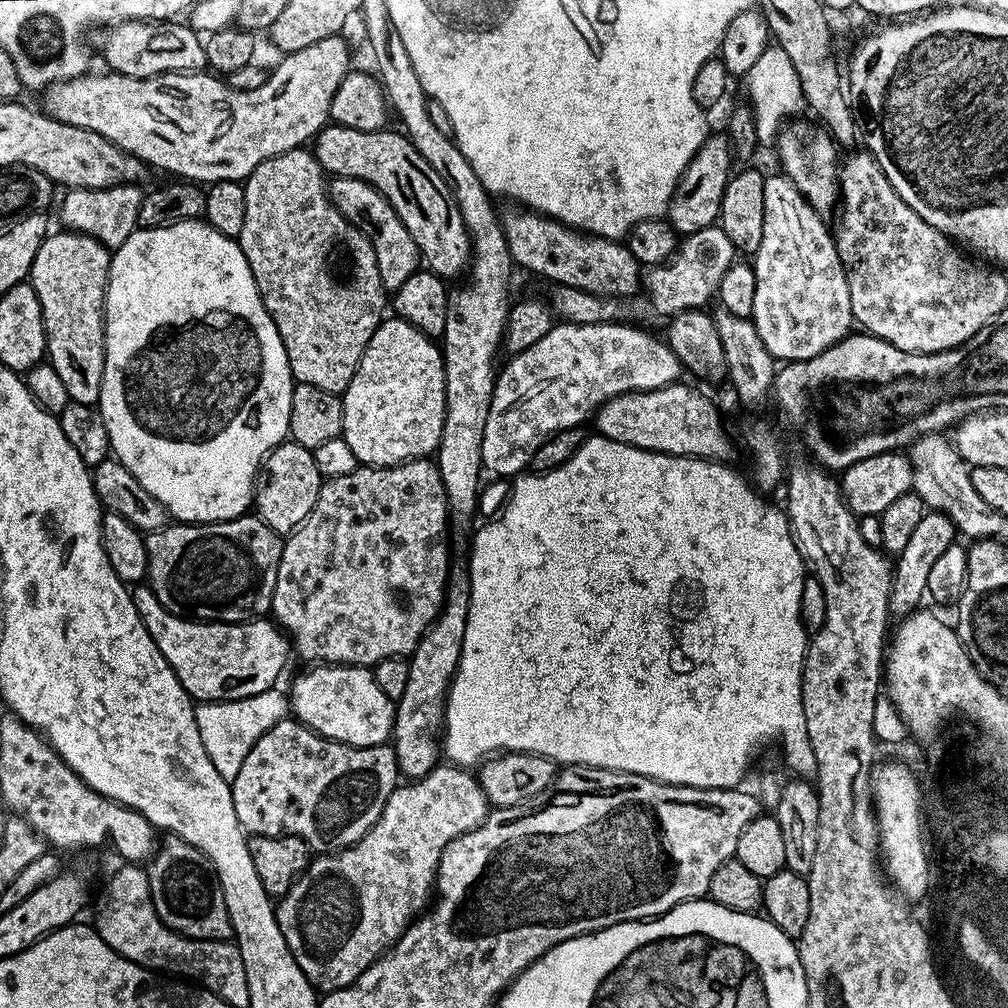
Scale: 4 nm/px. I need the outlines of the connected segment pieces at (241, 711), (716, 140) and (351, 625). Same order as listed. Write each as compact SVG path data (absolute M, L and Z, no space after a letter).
M279 687L268 688L262 694L254 694L250 698L237 700L209 700L195 705L198 734L202 734L202 746L206 746L206 754L210 754L210 762L214 762L214 770L222 774L230 782L242 770L242 762L246 762L246 754L278 722L289 715L290 700L280 693Z
M724 134L709 135L708 139L702 142L698 154L694 154L694 158L690 158L686 170L680 176L672 200L668 203L666 213L668 223L681 237L694 234L703 228L713 227L719 221L722 194L728 185L733 166L732 144Z
M428 458L405 460L402 464L389 464L386 468L357 466L342 478L325 479L320 485L318 502L310 510L307 520L284 540L282 558L278 562L278 578L274 582L274 594L270 605L270 616L288 637L291 647L308 662L323 662L333 666L374 666L386 658L407 658L418 646L428 627L439 616L444 607L444 598L450 583L448 568L448 532L450 536L450 509L444 493L444 483L435 463Z

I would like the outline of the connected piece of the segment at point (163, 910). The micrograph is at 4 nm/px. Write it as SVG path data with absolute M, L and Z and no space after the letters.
M169 835L168 841L157 847L156 855L147 861L146 871L150 882L150 894L158 918L167 928L172 928L191 940L232 940L232 923L226 910L226 898L222 898L222 886L218 882L212 863L190 842Z

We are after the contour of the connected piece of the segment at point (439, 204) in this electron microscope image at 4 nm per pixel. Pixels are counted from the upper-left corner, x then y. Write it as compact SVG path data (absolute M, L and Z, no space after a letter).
M329 123L314 138L316 160L325 173L358 178L379 190L386 202L394 206L398 218L402 218L402 226L410 230L410 238L414 238L427 271L445 278L456 276L460 271L461 275L469 267L472 244L446 182L414 150L407 136L388 131L350 130L341 124Z

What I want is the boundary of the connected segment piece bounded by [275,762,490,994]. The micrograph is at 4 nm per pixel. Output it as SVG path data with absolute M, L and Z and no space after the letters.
M444 762L427 776L404 783L392 791L378 822L370 826L358 843L341 852L309 859L308 867L275 905L278 926L286 938L286 946L290 946L290 954L294 954L302 974L306 974L313 988L321 993L327 994L354 983L399 940L410 924L407 916L412 899L423 894L425 888L432 888L428 884L429 877L436 876L432 864L440 865L442 850L446 850L454 838L474 830L488 817L490 805L480 789L479 779L459 766Z

